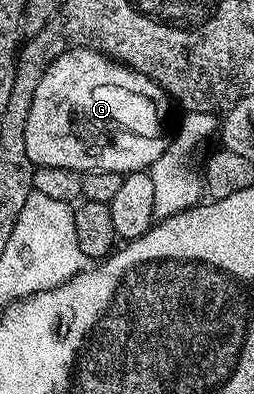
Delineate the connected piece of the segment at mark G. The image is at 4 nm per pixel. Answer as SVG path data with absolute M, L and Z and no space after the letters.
M71 48L66 50L40 76L28 120L22 135L28 160L35 167L72 168L79 172L103 170L128 175L137 170L149 171L156 160L168 148L168 134L162 127L162 114L158 111L158 97L163 97L161 86L144 76L123 66L122 63L107 58L99 50Z

